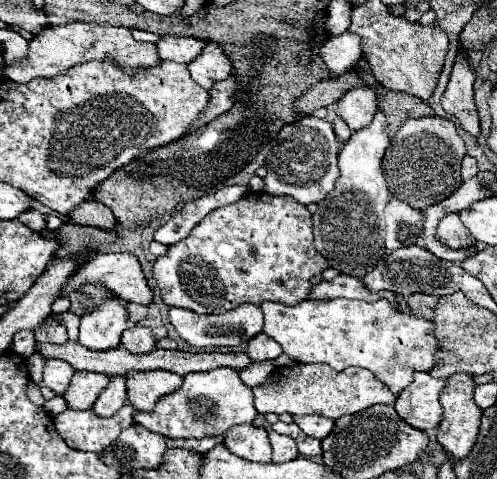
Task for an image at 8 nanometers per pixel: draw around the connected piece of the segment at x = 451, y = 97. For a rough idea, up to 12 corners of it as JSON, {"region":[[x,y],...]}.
{"region":[[458,51],[442,107],[478,137],[474,67]]}

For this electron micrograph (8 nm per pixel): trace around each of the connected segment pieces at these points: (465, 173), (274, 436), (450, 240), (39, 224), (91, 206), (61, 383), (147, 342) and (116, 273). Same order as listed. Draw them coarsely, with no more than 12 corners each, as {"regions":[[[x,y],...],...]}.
{"regions":[[[462,159],[462,179],[472,179],[478,173],[476,159]],[[268,431],[272,461],[284,463],[298,457],[296,441]],[[458,213],[438,225],[438,241],[450,249],[468,249],[476,241]],[[24,211],[18,219],[32,231],[42,233],[46,221],[38,211]],[[84,201],[68,217],[80,225],[112,227],[116,217],[98,201]],[[48,359],[42,383],[62,395],[74,369],[66,361]],[[130,327],[120,341],[132,353],[156,347],[150,327]],[[96,253],[62,289],[102,283],[120,299],[150,305],[136,255]]]}

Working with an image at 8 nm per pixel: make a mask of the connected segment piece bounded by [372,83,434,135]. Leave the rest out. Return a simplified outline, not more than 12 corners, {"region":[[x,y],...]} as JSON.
{"region":[[380,83],[378,109],[394,135],[410,117],[434,113],[414,95],[390,91]]}

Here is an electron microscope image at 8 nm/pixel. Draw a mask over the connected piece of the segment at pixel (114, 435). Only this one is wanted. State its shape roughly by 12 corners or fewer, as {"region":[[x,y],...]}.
{"region":[[124,405],[108,419],[66,409],[54,425],[68,447],[102,453],[134,423]]}

